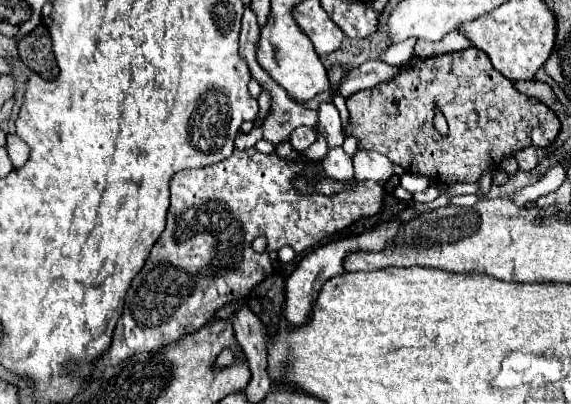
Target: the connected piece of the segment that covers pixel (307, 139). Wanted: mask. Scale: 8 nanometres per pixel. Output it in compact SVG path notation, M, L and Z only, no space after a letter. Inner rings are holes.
M296 127L292 131L292 137L290 137L290 143L296 151L304 151L308 149L314 141L318 139L318 131L314 127Z

